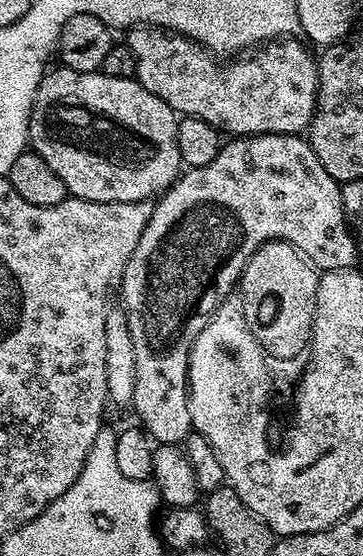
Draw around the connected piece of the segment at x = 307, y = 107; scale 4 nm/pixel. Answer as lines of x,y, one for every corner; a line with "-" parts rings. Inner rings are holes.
138,26
128,29
127,36
129,36
127,37
129,49
135,60
136,80
144,88
151,90
155,98
163,98
163,102
167,102
167,106
171,106
173,111
181,116
203,118
203,122
226,133
229,131
228,135
233,138
263,134
280,136
301,134
313,121
313,114
317,111
317,87
319,86
317,60
304,48
306,45
300,39
271,40
228,62
213,64
214,53
185,36
177,35
176,32
167,32
163,28

